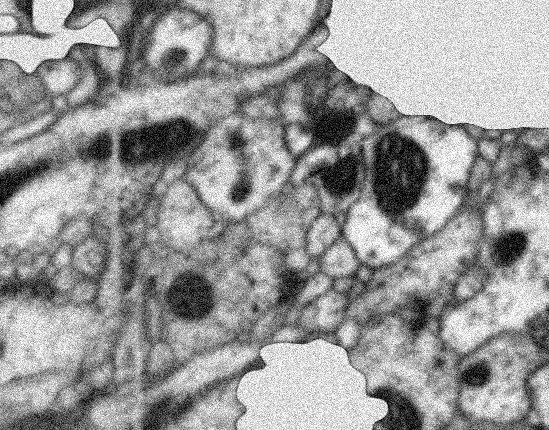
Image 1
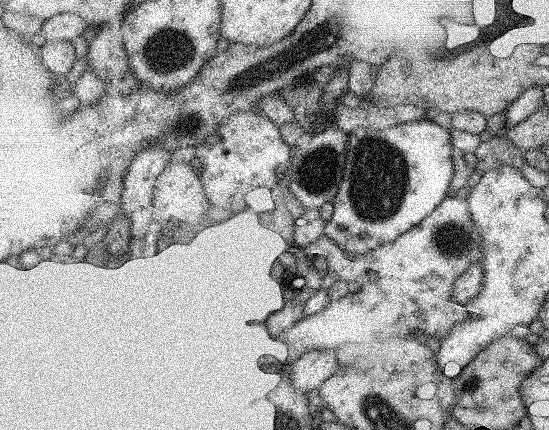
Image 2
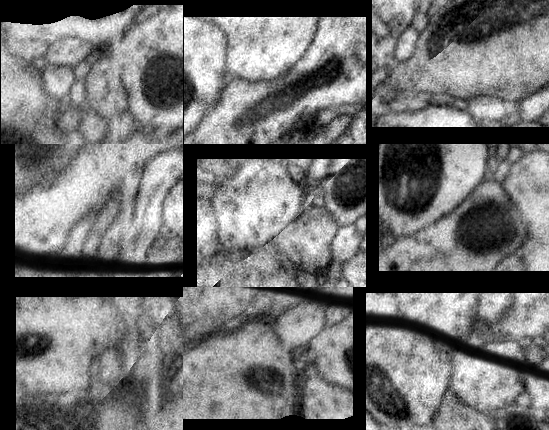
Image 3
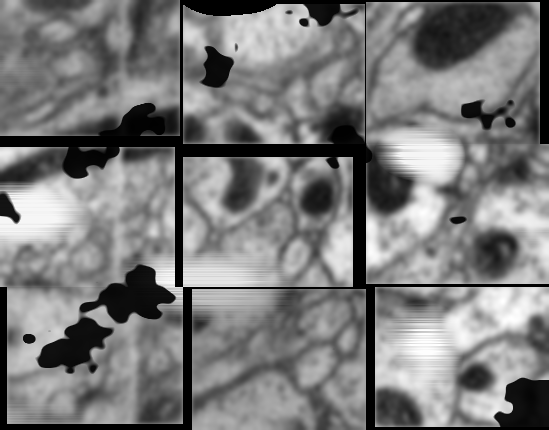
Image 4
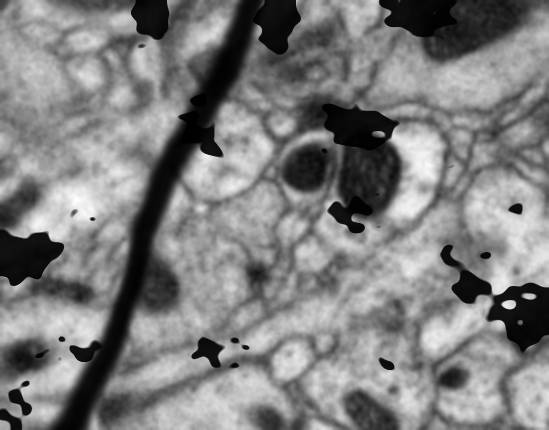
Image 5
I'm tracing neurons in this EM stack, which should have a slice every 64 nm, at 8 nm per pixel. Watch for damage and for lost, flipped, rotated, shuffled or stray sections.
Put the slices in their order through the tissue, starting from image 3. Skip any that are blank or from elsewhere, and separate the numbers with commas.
3, 2, 5, 1, 4

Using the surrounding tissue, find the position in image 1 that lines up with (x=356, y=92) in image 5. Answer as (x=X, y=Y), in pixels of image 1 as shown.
(x=360, y=104)

